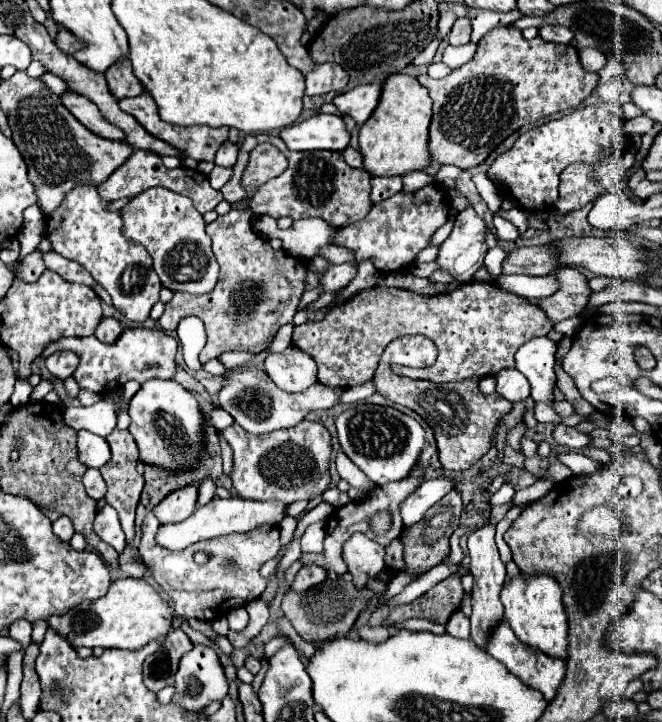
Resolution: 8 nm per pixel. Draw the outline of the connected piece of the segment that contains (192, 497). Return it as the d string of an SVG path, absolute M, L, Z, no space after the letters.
M186 486L182 490L176 490L168 494L152 512L158 518L160 524L172 524L182 522L196 510L196 498L198 498L198 486Z

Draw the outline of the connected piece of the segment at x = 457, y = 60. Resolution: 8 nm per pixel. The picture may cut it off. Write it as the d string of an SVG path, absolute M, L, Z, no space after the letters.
M472 42L466 44L466 46L458 46L458 48L448 46L448 48L444 50L442 62L448 64L450 68L456 68L456 66L462 66L464 62L468 62L474 54L476 54L476 44L472 44Z

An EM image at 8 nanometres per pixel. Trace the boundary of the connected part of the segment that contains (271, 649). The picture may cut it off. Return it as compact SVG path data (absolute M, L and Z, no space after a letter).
M278 636L278 638L272 638L270 642L266 642L264 644L264 654L262 654L262 658L260 660L268 660L280 646L284 646L284 644L290 644L284 636Z

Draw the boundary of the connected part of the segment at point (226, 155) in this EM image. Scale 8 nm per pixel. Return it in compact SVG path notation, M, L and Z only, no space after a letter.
M226 142L216 152L214 164L218 164L218 166L234 166L236 164L236 156L238 156L238 146L232 144L232 142Z

